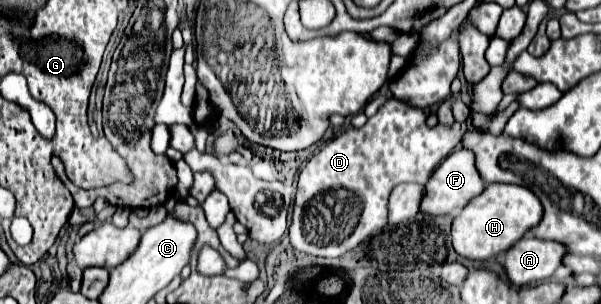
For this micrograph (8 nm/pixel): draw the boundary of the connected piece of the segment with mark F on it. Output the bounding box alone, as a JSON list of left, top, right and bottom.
[420,148,484,216]

